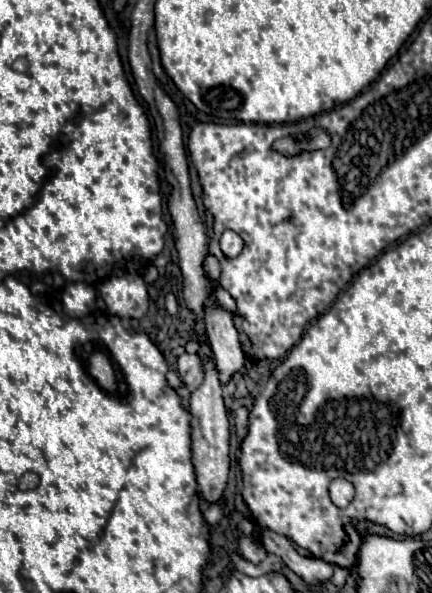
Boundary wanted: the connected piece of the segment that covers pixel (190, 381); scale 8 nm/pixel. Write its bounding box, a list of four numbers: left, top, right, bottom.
[177,352,203,408]

